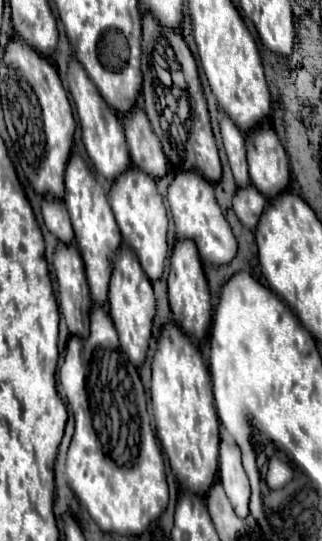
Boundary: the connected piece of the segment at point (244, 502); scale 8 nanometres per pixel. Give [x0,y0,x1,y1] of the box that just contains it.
[218,442,250,518]

